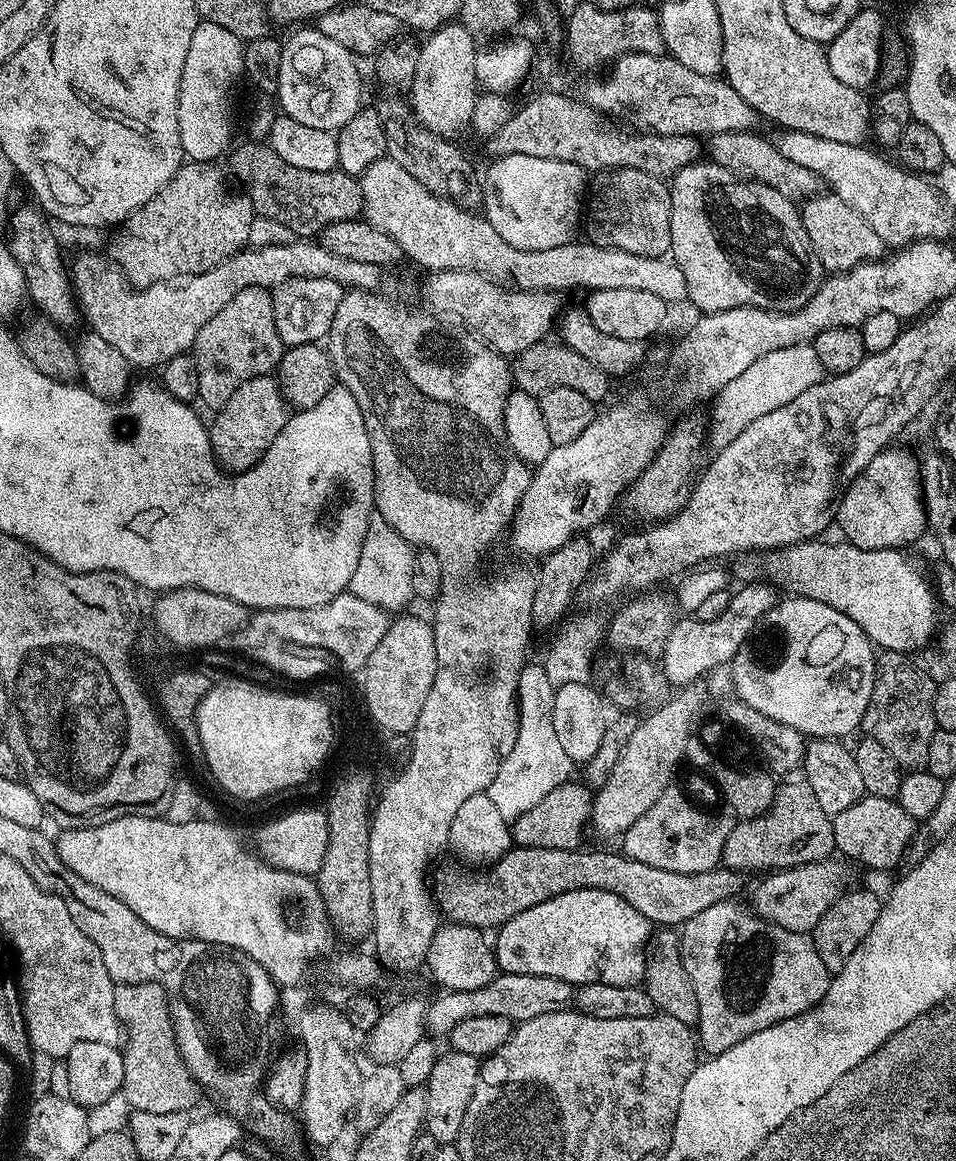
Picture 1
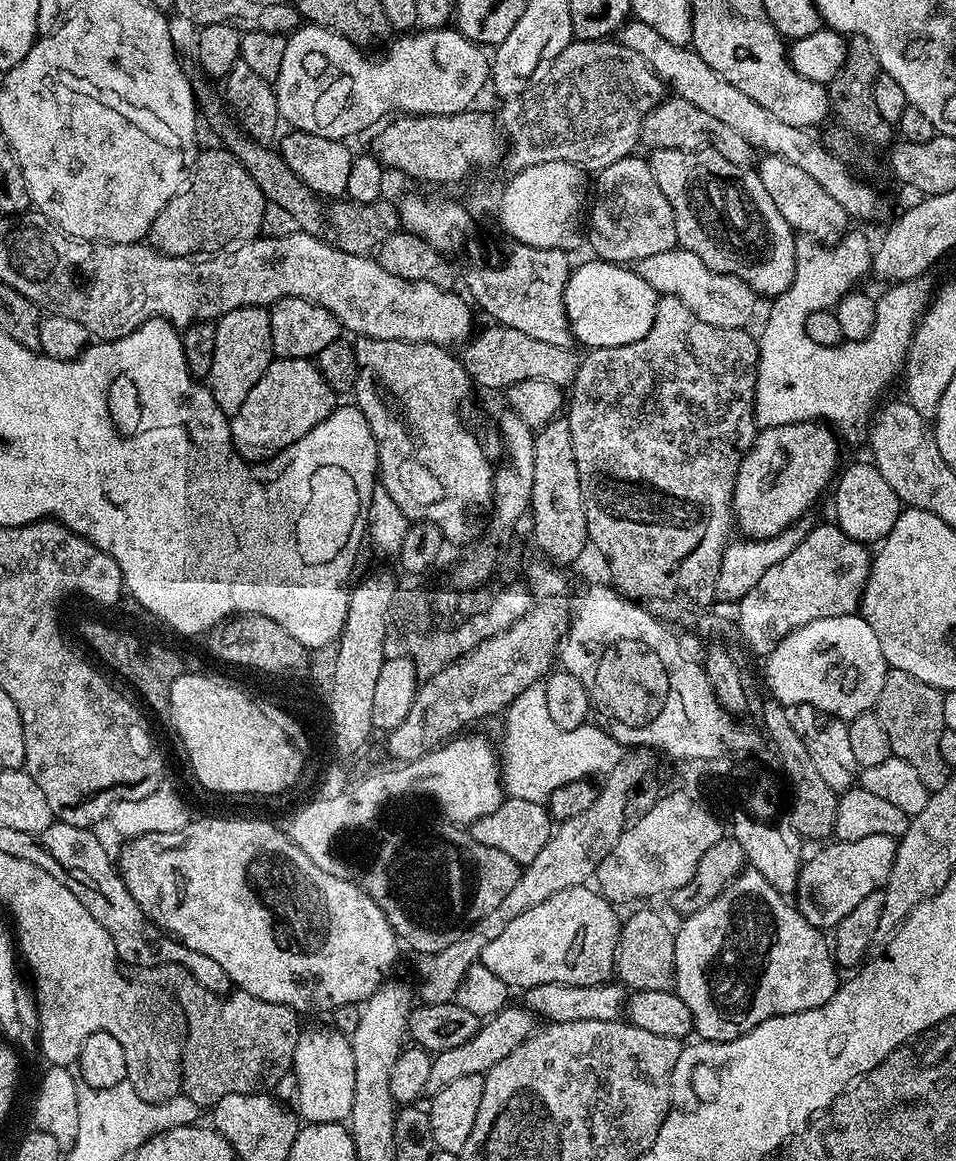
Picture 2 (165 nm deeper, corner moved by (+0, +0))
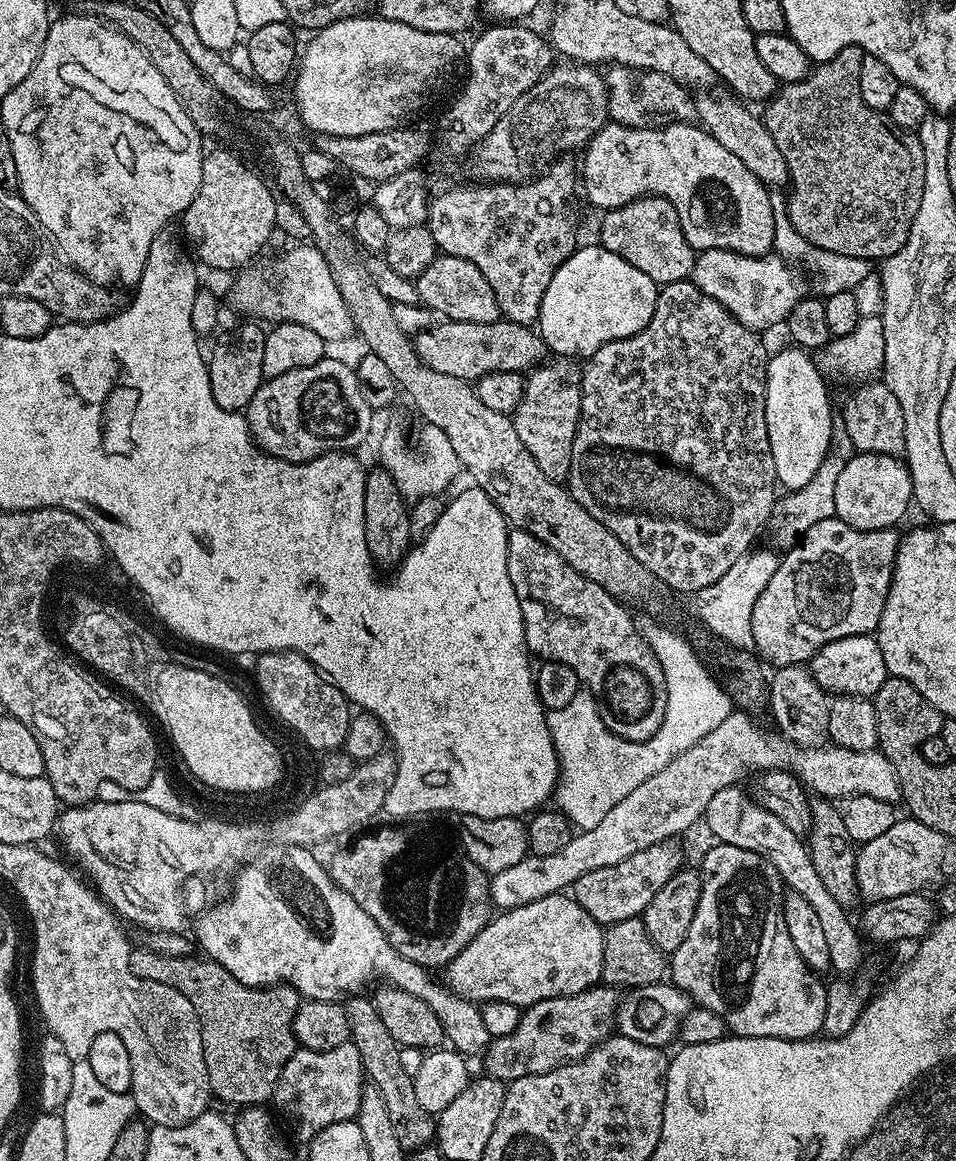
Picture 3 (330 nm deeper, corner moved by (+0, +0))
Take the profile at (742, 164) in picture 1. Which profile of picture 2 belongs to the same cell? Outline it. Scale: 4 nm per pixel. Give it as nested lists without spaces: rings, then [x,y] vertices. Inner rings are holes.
[[[677,95],[661,100],[660,105],[646,117],[640,131],[640,138],[645,145],[648,143],[649,149],[652,150],[657,148],[690,150],[691,152],[694,150],[710,150],[722,154],[722,158],[726,158],[726,162],[734,162],[734,166],[742,166],[743,168],[749,167],[754,160],[754,149],[750,146],[750,142],[746,142],[746,138],[742,138],[742,134],[736,133],[731,126],[726,126],[726,122],[721,122],[718,118],[706,114],[706,110],[698,110],[698,106],[694,106],[694,102],[686,102]]]

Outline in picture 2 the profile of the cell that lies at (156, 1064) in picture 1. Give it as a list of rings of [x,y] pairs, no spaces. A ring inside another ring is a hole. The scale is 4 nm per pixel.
[[[155,964],[149,968],[132,966],[127,969],[126,975],[130,980],[151,982],[167,988],[171,996],[180,1003],[180,1009],[188,1020],[182,1061],[182,1088],[203,1110],[212,1110],[228,1094],[271,1093],[271,1088],[284,1075],[288,1076],[293,1071],[294,1050],[302,1031],[301,1017],[294,1009],[278,1002],[254,998],[254,994],[249,992],[236,990],[224,995],[211,992],[206,986],[202,986],[202,982],[198,982],[198,978],[194,978],[194,974],[190,974],[190,970],[177,964]]]

